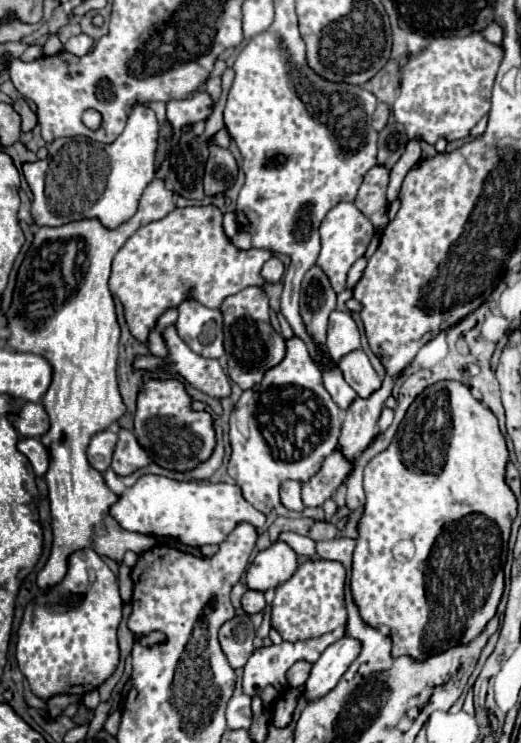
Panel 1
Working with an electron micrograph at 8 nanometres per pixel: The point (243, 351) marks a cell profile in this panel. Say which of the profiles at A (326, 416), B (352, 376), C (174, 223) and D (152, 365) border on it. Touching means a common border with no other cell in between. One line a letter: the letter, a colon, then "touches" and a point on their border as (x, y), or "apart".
A: touches (270, 369)
B: apart
C: touches (239, 291)
D: touches (227, 375)

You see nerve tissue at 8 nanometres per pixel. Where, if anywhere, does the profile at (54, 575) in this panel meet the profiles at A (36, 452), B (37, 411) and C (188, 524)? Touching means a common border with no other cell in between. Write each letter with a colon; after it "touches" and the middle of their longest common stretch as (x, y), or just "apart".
A: touches (48, 455)
B: touches (48, 418)
C: touches (126, 529)

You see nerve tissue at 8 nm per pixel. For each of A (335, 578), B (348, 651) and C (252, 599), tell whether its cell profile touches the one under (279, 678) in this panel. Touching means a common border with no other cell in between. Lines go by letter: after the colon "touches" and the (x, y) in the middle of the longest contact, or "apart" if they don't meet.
A: touches (309, 638)
B: touches (325, 649)
C: apart

